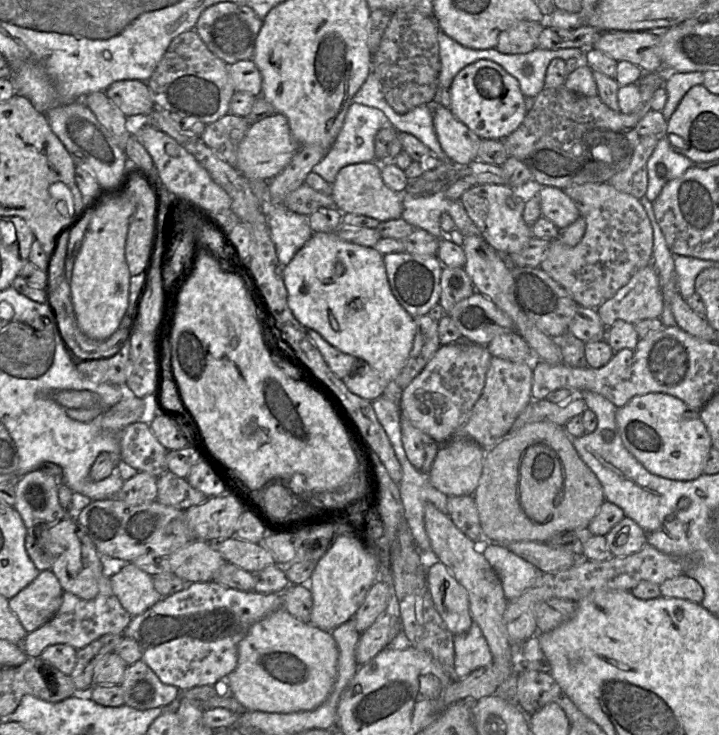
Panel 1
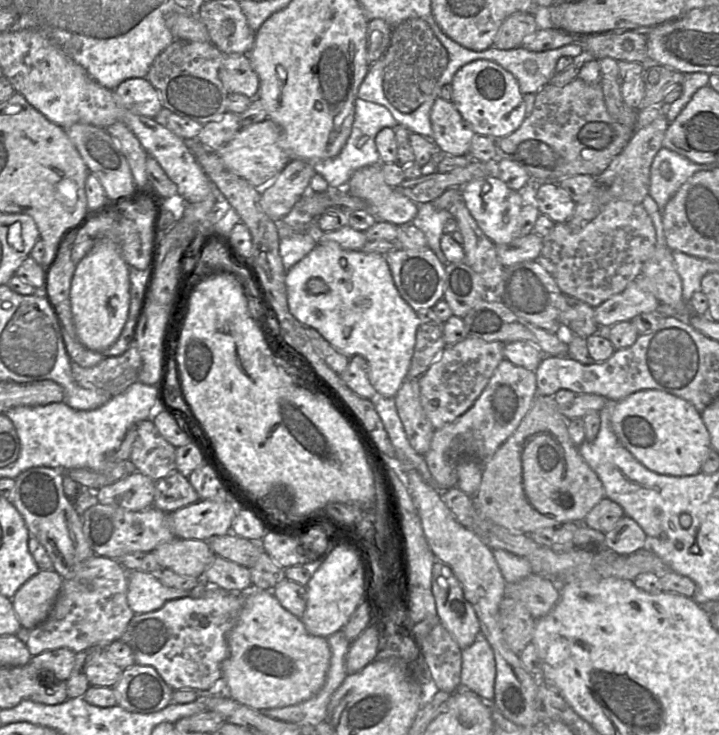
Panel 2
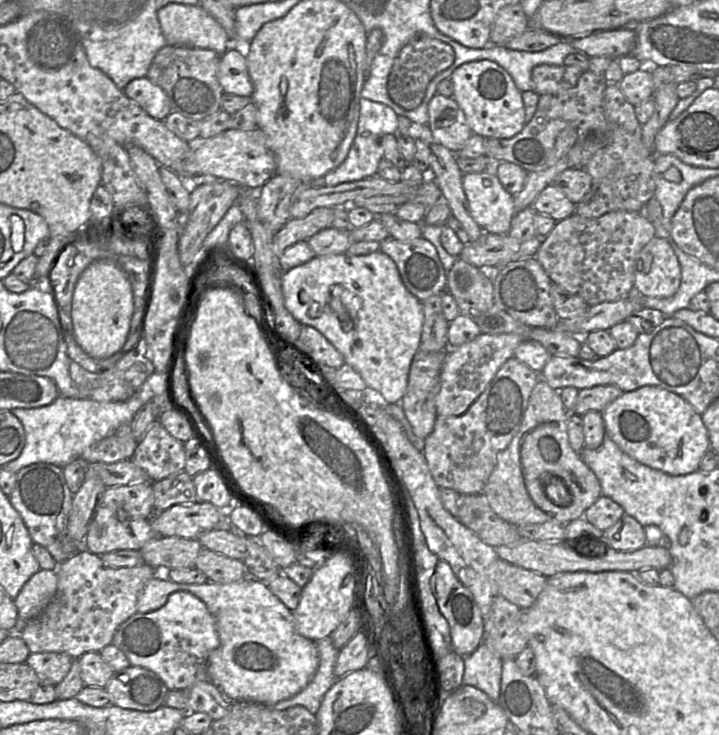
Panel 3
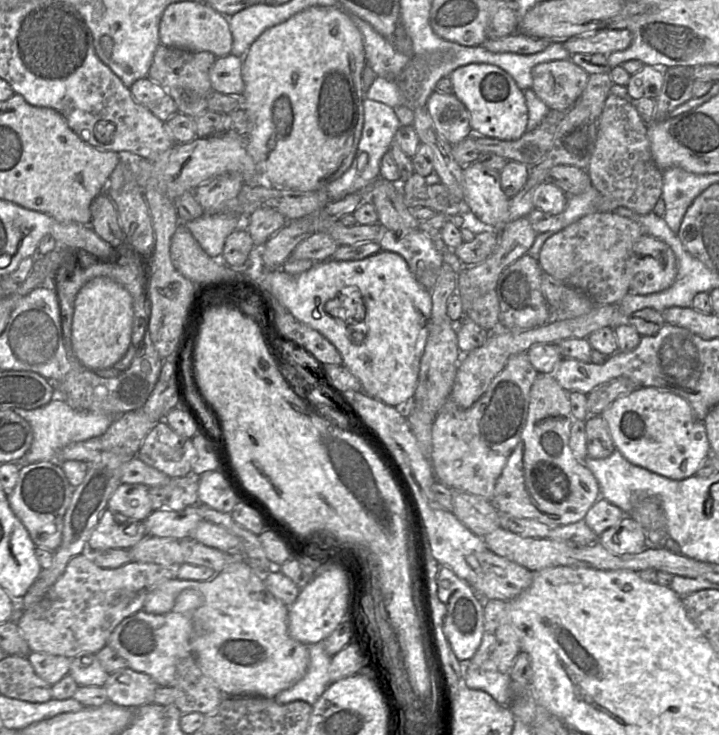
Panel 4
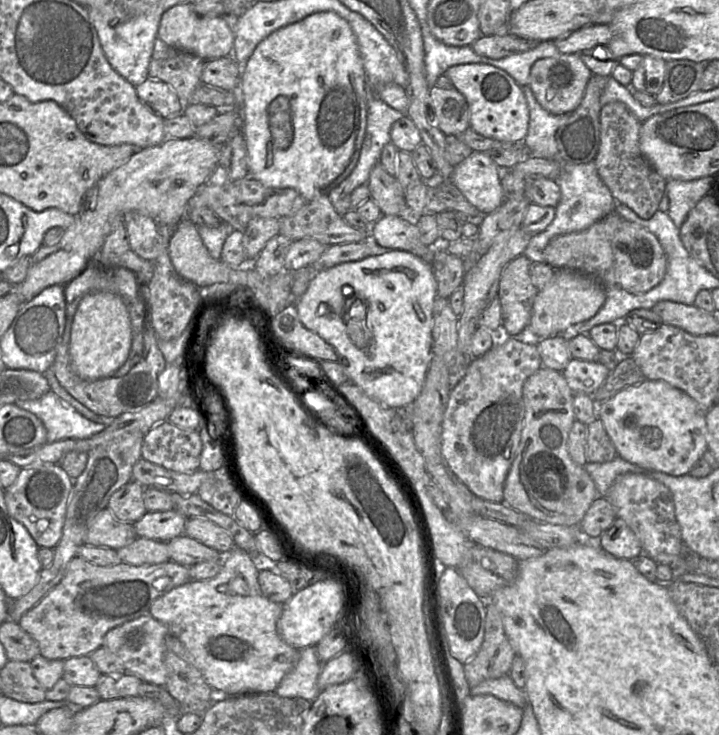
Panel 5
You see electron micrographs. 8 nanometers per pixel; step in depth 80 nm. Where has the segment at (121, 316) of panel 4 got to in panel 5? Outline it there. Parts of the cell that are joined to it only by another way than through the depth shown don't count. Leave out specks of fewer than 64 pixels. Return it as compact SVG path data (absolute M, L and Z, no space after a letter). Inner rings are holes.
M95 292L82 298L72 323L69 353L74 370L85 380L114 376L127 360L132 344L132 328L124 300L111 292Z

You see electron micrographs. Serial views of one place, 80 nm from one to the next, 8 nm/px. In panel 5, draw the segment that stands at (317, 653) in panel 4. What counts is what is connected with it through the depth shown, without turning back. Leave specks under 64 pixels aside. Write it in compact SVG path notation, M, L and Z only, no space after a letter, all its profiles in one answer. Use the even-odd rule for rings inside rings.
M316 646L298 650L299 660L296 666L283 677L275 693L280 697L300 697L312 702L321 691L318 677L323 663L317 656Z

